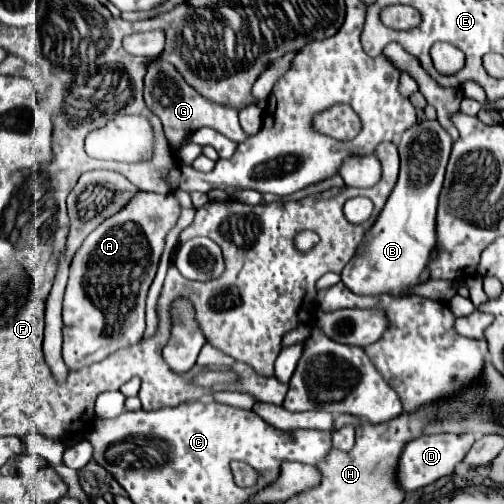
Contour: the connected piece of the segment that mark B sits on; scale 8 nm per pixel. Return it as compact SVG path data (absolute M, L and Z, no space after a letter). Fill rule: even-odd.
M422 120L404 132L400 152L398 182L380 212L376 224L366 232L364 242L352 262L342 270L342 282L356 294L404 294L408 284L418 284L418 276L436 244L436 208L448 164L452 138L436 120Z

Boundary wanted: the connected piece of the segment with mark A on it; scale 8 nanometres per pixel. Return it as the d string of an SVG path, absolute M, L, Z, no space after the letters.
M140 192L136 194L118 214L104 220L96 230L88 234L84 244L76 250L70 264L70 278L64 294L64 362L70 370L90 366L104 360L122 346L136 344L146 330L144 308L146 294L156 276L158 260L164 248L166 232L176 224L180 214L180 204L172 194Z

